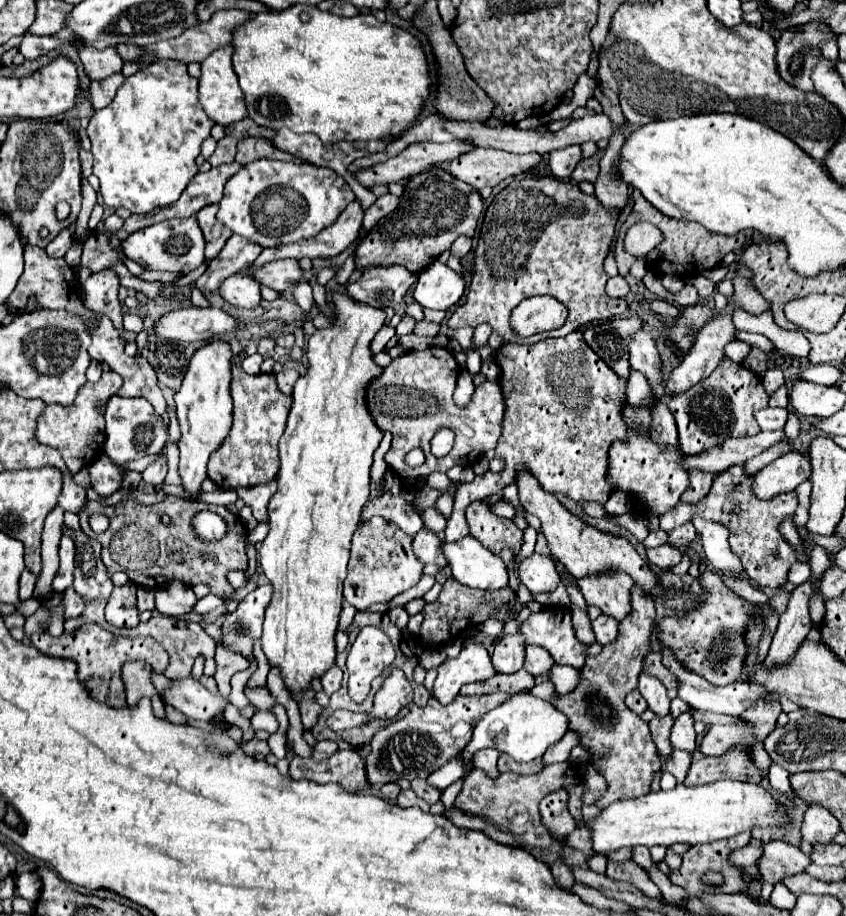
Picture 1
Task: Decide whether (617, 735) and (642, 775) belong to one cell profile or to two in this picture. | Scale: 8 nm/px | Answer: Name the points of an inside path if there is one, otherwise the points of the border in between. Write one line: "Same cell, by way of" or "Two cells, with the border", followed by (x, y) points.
Same cell, by way of (627, 751), (644, 774)

